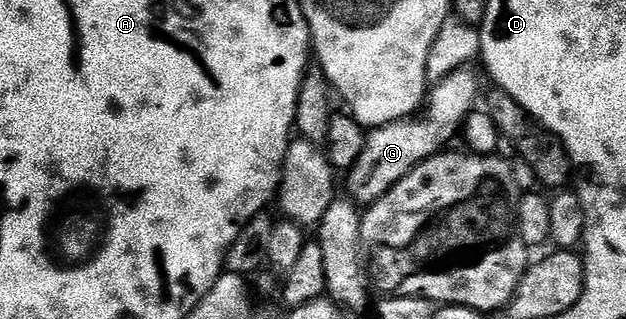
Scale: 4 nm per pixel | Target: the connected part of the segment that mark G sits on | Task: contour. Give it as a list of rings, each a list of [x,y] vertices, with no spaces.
[[[461,67],[441,83],[433,84],[429,88],[421,117],[401,119],[373,128],[367,134],[366,148],[364,153],[360,153],[360,161],[356,161],[356,165],[345,176],[345,194],[359,205],[369,205],[384,197],[384,193],[388,193],[388,189],[408,177],[412,169],[419,167],[426,159],[445,152],[453,144],[450,142],[453,141],[454,134],[463,130],[466,119],[475,110],[474,102],[477,99],[479,102],[478,75],[470,67]]]

